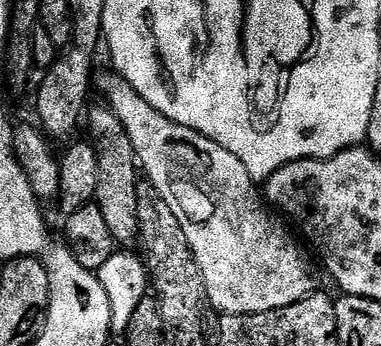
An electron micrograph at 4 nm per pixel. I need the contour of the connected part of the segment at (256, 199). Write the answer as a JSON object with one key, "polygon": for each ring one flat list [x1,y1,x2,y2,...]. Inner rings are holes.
{"polygon":[[119,75,111,76,112,77,108,77,104,81,103,100,114,111,114,115,118,115,118,119,122,119,122,127,126,127,126,135,130,135,130,143,134,143,136,159,143,176,146,178,147,184,149,181,149,183,156,188,153,189,155,196,161,197,166,203,166,207,170,207,170,211,174,211,174,219,178,219,178,223,182,223,182,231,186,231,186,239,190,239,190,247,194,251,194,259,202,271,202,279,206,283,208,298,210,299,210,303,216,308,217,313,221,315,230,313,265,313,271,309,290,307,294,303,298,303,302,298,309,297,309,295,314,292,312,273,308,270,308,261,304,258,303,251,296,246,297,238,295,236,292,238,290,234,284,233,283,227,275,221,277,218,273,216,267,208,264,208,265,210,260,209,260,201,262,205,261,190,258,188,257,182,252,180,250,171,246,171,246,167,242,167,242,159,238,159,238,155,230,155,230,151,226,151,226,147,222,147,218,143,206,139,198,131,174,123,169,117,162,115,154,107,150,107,150,103,146,103,146,99,142,99,142,97,124,81,123,77]]}

